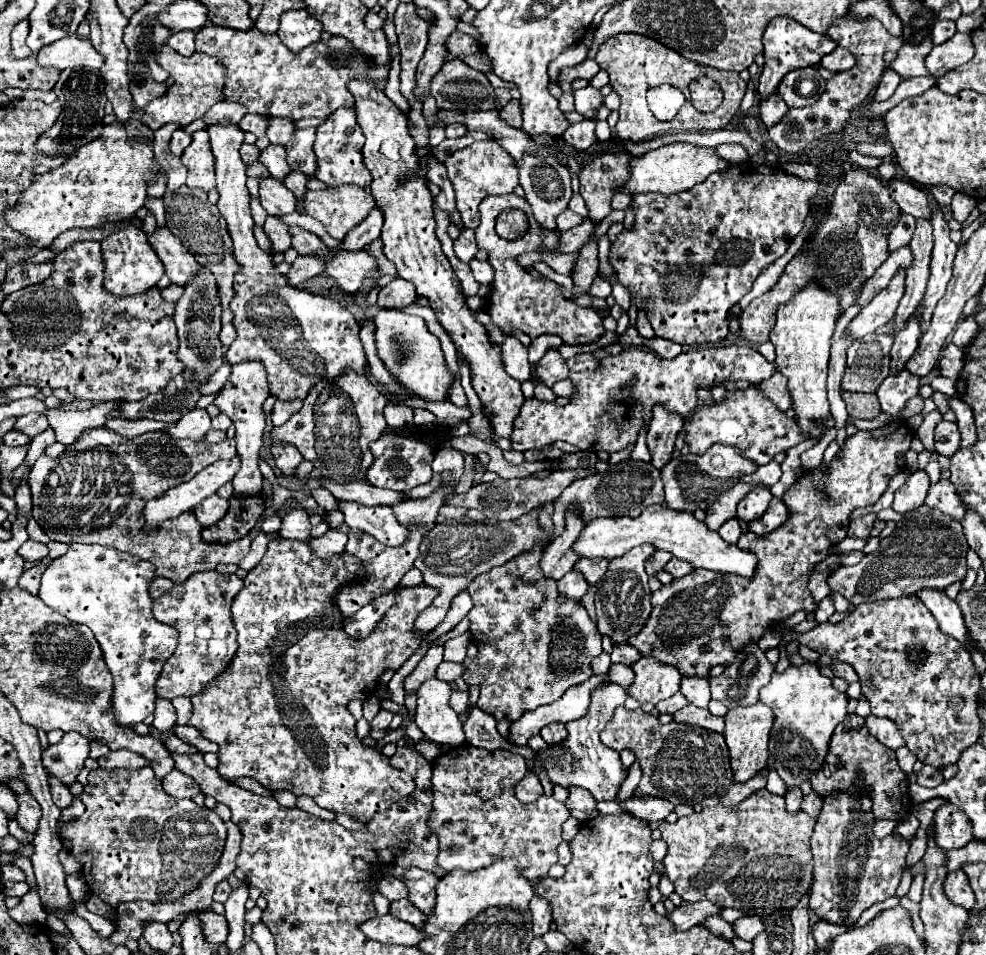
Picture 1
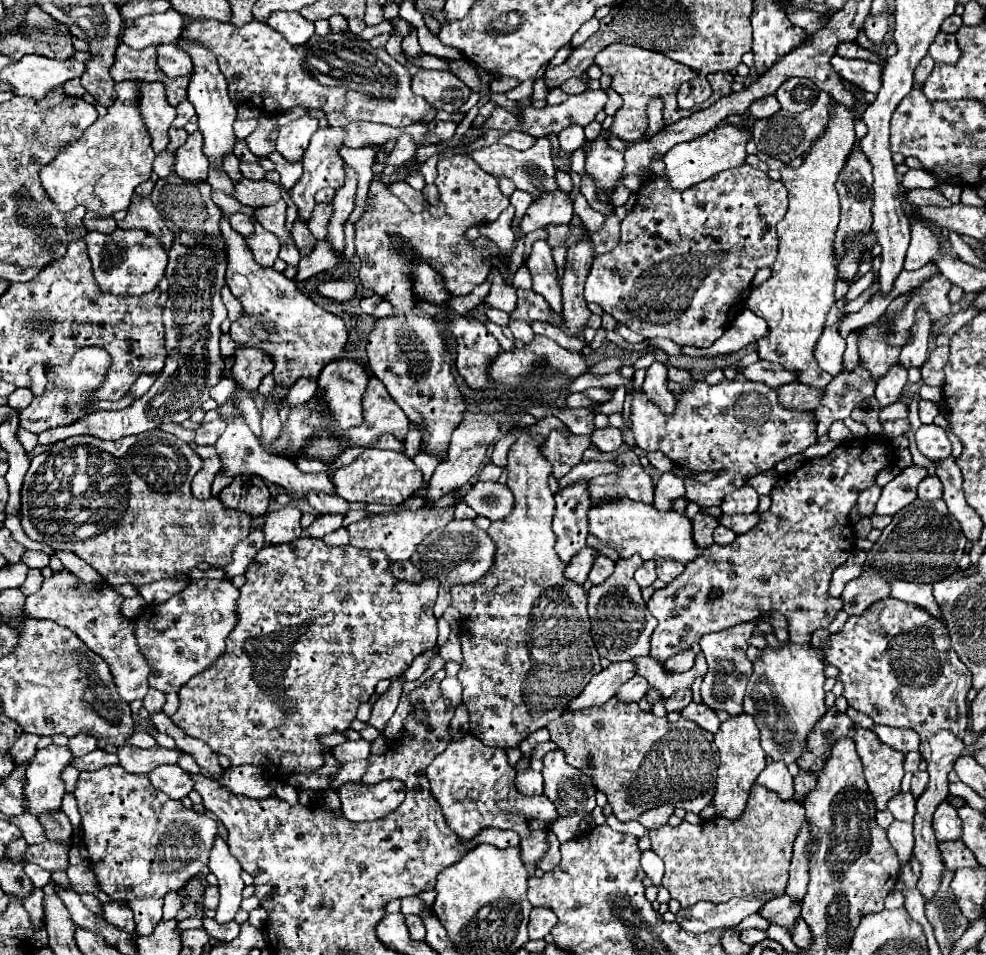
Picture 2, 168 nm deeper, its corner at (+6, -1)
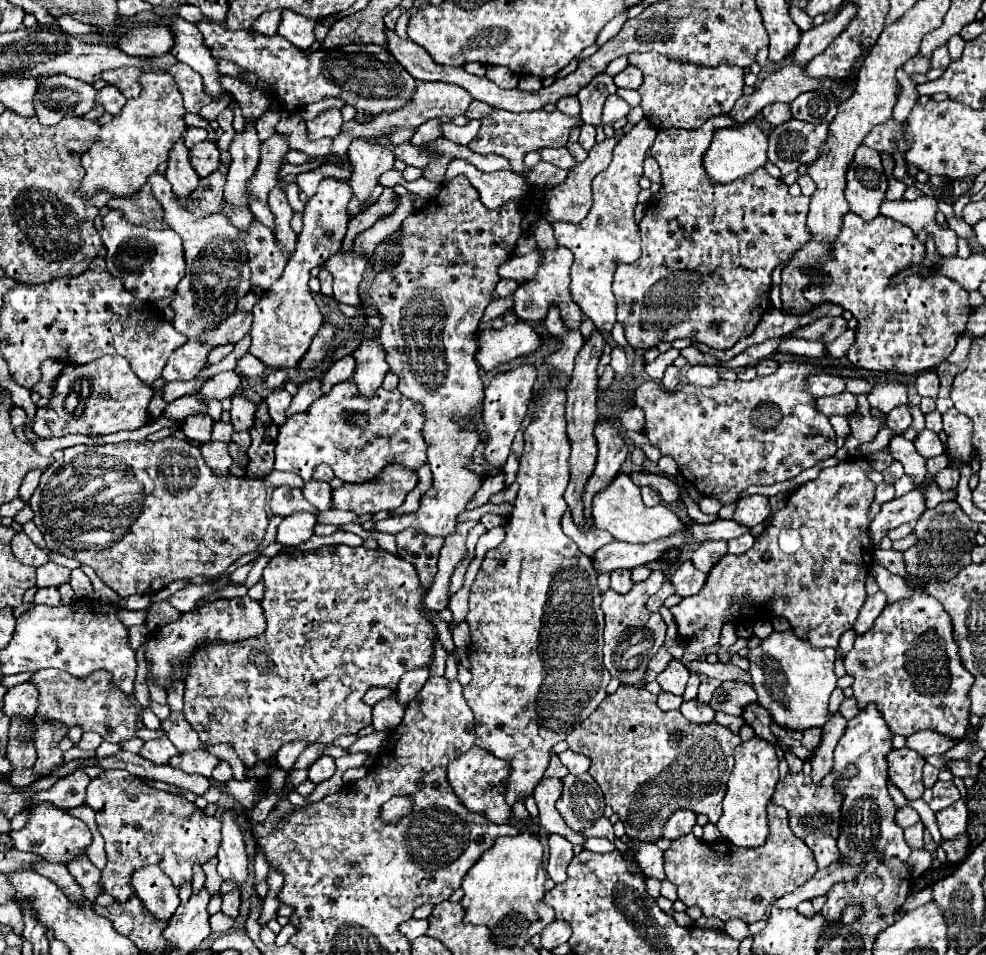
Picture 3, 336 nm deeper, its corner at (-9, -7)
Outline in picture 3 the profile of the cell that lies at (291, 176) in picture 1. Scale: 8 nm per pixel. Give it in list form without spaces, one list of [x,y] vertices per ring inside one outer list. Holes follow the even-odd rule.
[[[321,267],[321,271],[319,271],[319,279],[321,279],[321,293],[333,295],[333,277],[331,277],[331,273],[327,273],[325,267]]]

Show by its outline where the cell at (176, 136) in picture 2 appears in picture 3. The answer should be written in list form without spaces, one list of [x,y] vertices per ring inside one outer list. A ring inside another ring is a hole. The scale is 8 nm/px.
[[[189,127],[187,133],[185,133],[185,139],[183,139],[183,141],[185,141],[185,145],[191,149],[191,147],[195,147],[197,143],[205,141],[207,135],[209,135],[209,131],[203,129],[203,127]]]

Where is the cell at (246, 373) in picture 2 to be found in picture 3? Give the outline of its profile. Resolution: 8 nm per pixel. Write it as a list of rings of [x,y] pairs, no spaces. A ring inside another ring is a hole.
[[[329,177],[319,183],[317,193],[305,203],[303,231],[297,239],[297,249],[293,257],[289,259],[281,279],[273,283],[273,287],[267,291],[267,297],[261,297],[259,303],[253,307],[253,327],[251,327],[253,343],[249,353],[255,355],[269,371],[295,367],[297,361],[307,351],[307,347],[311,345],[315,331],[321,327],[323,317],[307,287],[307,281],[311,277],[309,271],[313,267],[323,265],[327,261],[327,255],[339,251],[347,231],[349,215],[345,209],[351,197],[353,191],[347,181],[337,181]]]

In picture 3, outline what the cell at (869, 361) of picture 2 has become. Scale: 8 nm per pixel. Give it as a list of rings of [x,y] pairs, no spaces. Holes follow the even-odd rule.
[[[879,381],[873,385],[867,399],[869,399],[873,409],[889,413],[893,407],[899,407],[899,403],[907,403],[907,395],[909,395],[907,383],[903,383],[903,381]]]

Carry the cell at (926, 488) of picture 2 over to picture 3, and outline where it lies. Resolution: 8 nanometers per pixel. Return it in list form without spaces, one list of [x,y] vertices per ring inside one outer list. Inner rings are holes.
[[[949,467],[939,471],[939,475],[935,475],[935,483],[941,491],[951,491],[957,487],[959,483],[959,471],[951,471]]]

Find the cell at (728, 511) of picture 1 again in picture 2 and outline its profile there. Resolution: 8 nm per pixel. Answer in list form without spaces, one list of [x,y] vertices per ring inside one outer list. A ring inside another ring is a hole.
[[[698,513],[694,519],[692,519],[692,531],[694,531],[694,539],[696,539],[696,545],[700,545],[702,549],[710,547],[714,543],[712,539],[712,531],[718,527],[718,521],[716,517],[712,515],[704,515],[704,513]]]

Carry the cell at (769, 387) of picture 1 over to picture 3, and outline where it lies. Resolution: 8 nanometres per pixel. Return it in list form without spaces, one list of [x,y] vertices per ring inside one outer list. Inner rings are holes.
[[[839,393],[839,395],[829,395],[829,397],[819,397],[817,399],[817,411],[821,411],[823,415],[831,417],[831,415],[851,415],[851,411],[857,409],[857,399],[853,393]]]

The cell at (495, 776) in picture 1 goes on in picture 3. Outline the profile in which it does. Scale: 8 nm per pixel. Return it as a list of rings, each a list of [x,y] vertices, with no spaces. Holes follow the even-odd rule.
[[[469,749],[467,753],[463,753],[461,757],[453,759],[449,763],[447,769],[447,779],[449,785],[453,787],[455,795],[459,797],[459,801],[477,815],[483,815],[487,821],[491,823],[511,823],[513,819],[513,811],[511,805],[505,799],[505,791],[507,791],[507,777],[511,775],[511,765],[505,759],[495,757],[491,751],[487,749]]]

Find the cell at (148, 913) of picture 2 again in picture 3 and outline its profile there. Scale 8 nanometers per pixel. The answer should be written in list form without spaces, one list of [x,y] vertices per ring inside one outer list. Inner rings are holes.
[[[151,865],[135,871],[131,883],[151,915],[161,923],[167,923],[167,919],[171,919],[171,915],[179,907],[179,893],[171,885],[167,875],[163,875],[159,867]]]

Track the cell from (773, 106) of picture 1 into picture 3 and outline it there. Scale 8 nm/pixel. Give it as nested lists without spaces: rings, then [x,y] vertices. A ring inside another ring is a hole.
[[[775,103],[775,105],[767,105],[763,109],[763,117],[771,123],[771,125],[779,125],[785,123],[787,119],[791,119],[791,109],[787,103]]]

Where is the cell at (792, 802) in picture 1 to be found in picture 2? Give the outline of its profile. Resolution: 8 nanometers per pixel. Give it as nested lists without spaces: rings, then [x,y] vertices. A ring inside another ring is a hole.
[[[770,763],[762,773],[760,777],[756,779],[756,783],[776,791],[782,799],[792,799],[794,797],[794,787],[792,787],[792,775],[788,773],[786,765],[784,763]]]

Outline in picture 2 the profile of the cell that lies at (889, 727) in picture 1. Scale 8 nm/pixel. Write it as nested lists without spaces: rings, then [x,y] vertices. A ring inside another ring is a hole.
[[[876,725],[872,729],[880,737],[880,741],[892,749],[910,753],[910,751],[916,751],[920,745],[920,735],[912,729],[894,729],[894,727],[884,727],[884,725]]]

